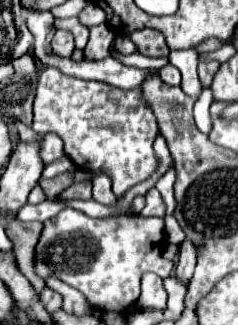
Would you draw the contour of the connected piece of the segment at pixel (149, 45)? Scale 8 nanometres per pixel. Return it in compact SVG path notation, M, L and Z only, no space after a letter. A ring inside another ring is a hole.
M152 28L136 30L136 32L130 32L130 34L118 34L118 36L130 38L132 42L138 42L138 50L144 56L150 56L150 58L168 57L170 53L164 36L159 31L152 30Z

